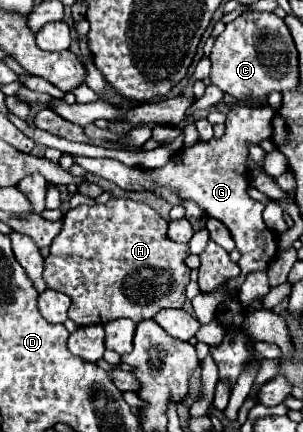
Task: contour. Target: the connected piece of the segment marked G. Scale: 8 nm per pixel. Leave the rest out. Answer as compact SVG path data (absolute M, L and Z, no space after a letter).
M236 104L226 114L226 134L220 140L208 140L208 142L196 142L192 148L182 150L182 162L174 164L168 162L160 170L140 170L124 166L118 160L110 158L84 158L72 154L74 162L82 166L86 172L104 176L106 180L112 180L122 190L154 190L170 204L180 204L182 200L196 202L208 216L220 220L230 230L236 248L242 252L242 258L238 262L242 274L230 282L230 286L240 286L246 280L246 274L252 270L266 270L268 262L274 258L278 250L276 234L270 232L262 220L264 204L258 200L252 200L246 192L248 188L248 168L246 168L246 156L248 156L248 142L256 144L264 138L270 138L270 126L272 126L274 110L266 106L250 106L250 104Z

